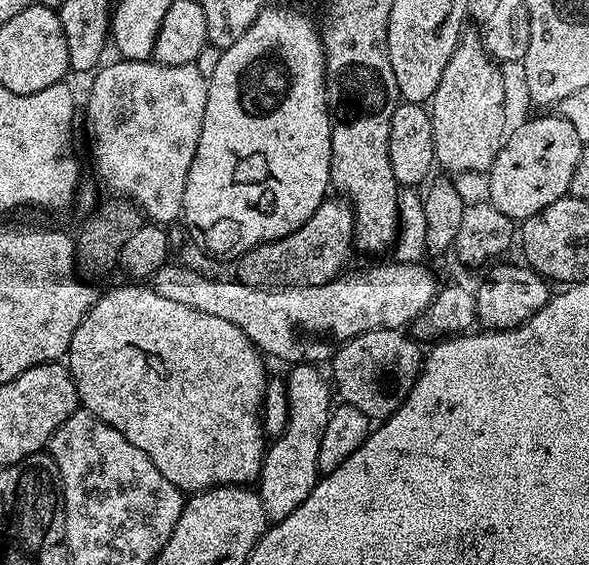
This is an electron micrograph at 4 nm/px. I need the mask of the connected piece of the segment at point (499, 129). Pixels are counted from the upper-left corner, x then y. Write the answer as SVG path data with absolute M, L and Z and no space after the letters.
M466 35L457 43L455 54L451 54L451 62L447 62L447 70L443 70L443 78L439 78L439 86L431 101L433 117L433 137L435 138L436 163L441 164L449 172L481 172L484 173L495 162L495 154L499 154L501 145L507 135L505 128L505 80L501 77L502 65L490 56L480 39Z

